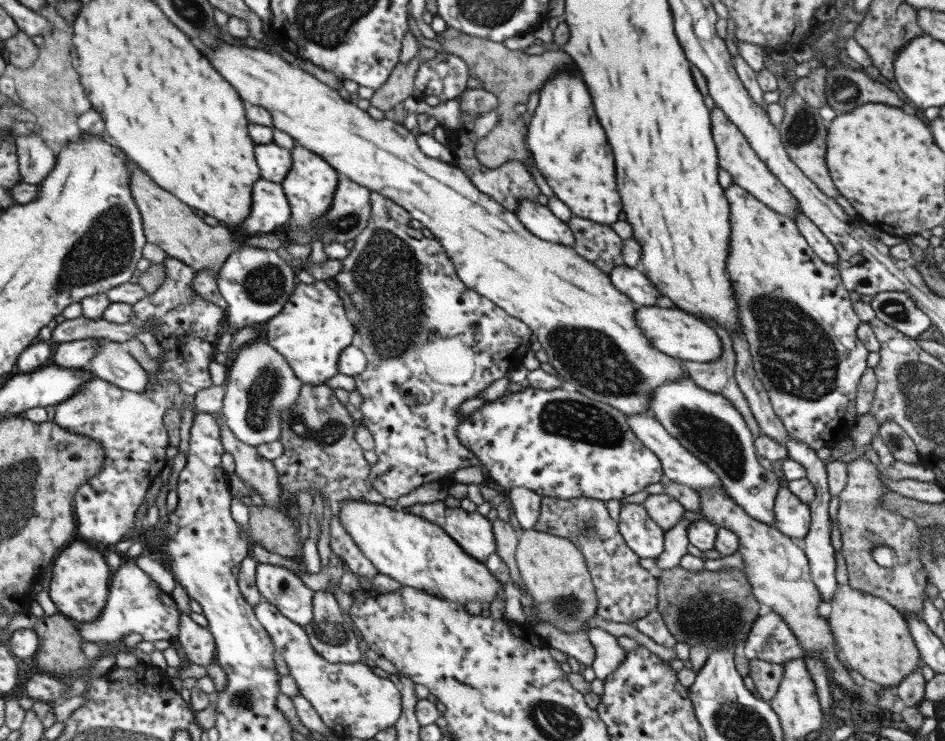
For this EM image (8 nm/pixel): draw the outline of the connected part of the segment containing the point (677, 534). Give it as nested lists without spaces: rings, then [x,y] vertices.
[[[680,519],[675,526],[664,531],[663,550],[655,558],[655,566],[661,571],[671,569],[678,565],[679,559],[688,552],[687,527],[691,524],[688,519]]]

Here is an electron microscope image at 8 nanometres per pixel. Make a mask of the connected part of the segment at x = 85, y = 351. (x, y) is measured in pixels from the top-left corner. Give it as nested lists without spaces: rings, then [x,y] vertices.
[[[82,338],[69,343],[59,343],[51,356],[52,364],[61,368],[80,369],[91,360],[99,345],[96,338]]]

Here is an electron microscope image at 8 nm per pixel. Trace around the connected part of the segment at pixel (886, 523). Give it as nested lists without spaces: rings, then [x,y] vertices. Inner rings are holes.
[[[867,455],[857,456],[846,464],[846,481],[838,494],[836,526],[840,532],[840,552],[845,561],[848,586],[881,598],[903,617],[921,616],[926,574],[916,549],[919,527],[912,520],[880,506],[881,495],[890,490],[880,481],[878,473]],[[870,536],[876,536],[877,540],[870,541]],[[881,545],[888,546],[895,553],[895,564],[891,568],[881,568],[873,562],[872,548]]]

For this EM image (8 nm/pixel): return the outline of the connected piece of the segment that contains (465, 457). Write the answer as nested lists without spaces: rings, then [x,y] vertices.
[[[370,190],[370,215],[367,221],[367,226],[354,239],[355,244],[351,248],[349,254],[340,260],[339,272],[333,277],[336,284],[340,286],[347,293],[352,305],[361,313],[361,321],[356,328],[357,334],[361,339],[359,350],[365,355],[365,368],[354,377],[355,390],[361,394],[361,403],[357,408],[361,412],[361,419],[358,424],[365,427],[372,436],[372,449],[378,458],[375,464],[370,465],[368,472],[368,479],[371,483],[372,489],[376,490],[383,498],[391,498],[395,500],[399,496],[403,496],[416,489],[426,482],[437,481],[443,486],[450,484],[448,476],[450,472],[459,470],[459,468],[478,466],[477,457],[464,446],[461,446],[459,439],[455,435],[456,426],[464,417],[457,411],[459,404],[468,398],[475,398],[478,392],[481,392],[493,381],[503,377],[506,372],[512,371],[516,366],[521,364],[525,352],[529,348],[529,335],[532,332],[520,320],[509,316],[503,309],[495,306],[488,298],[479,296],[474,290],[467,288],[459,277],[456,275],[453,263],[450,258],[443,251],[443,247],[438,241],[429,240],[422,236],[419,229],[409,226],[410,214],[395,204],[392,200],[377,194]]]

